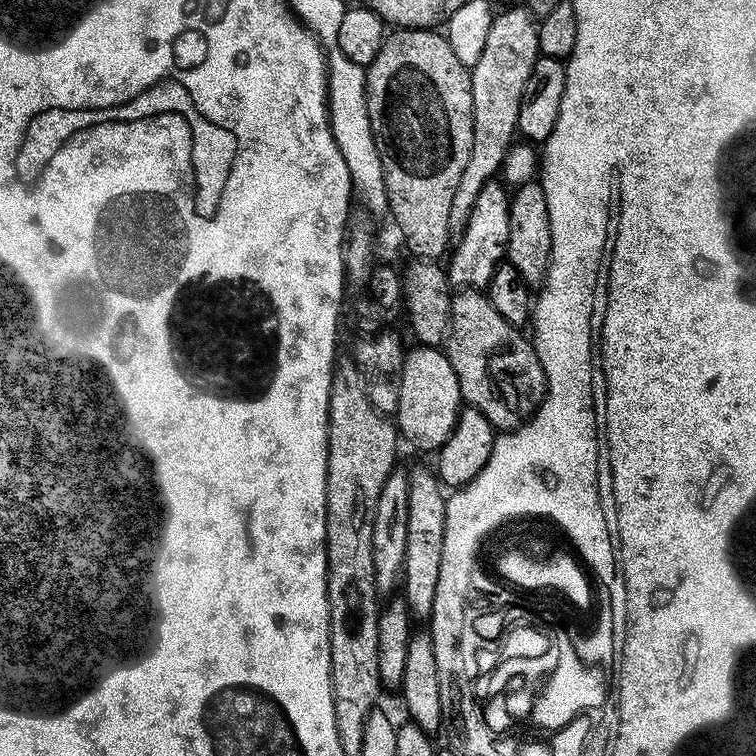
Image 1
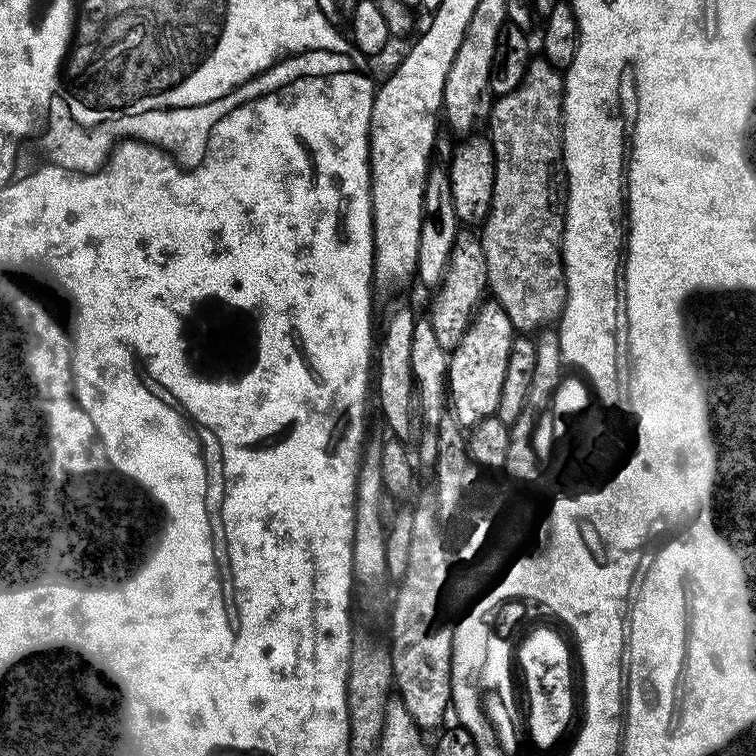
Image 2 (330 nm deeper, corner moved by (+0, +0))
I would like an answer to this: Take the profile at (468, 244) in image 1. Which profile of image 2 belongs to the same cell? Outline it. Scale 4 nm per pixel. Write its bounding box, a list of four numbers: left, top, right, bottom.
[447,298,513,430]

